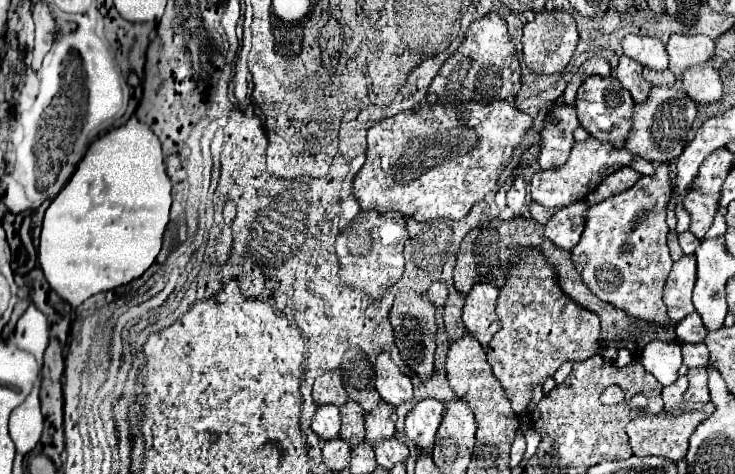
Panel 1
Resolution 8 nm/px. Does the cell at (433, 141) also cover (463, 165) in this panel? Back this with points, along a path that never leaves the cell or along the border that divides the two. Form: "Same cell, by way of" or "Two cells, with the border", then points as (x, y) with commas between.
Same cell, by way of (451, 157)

